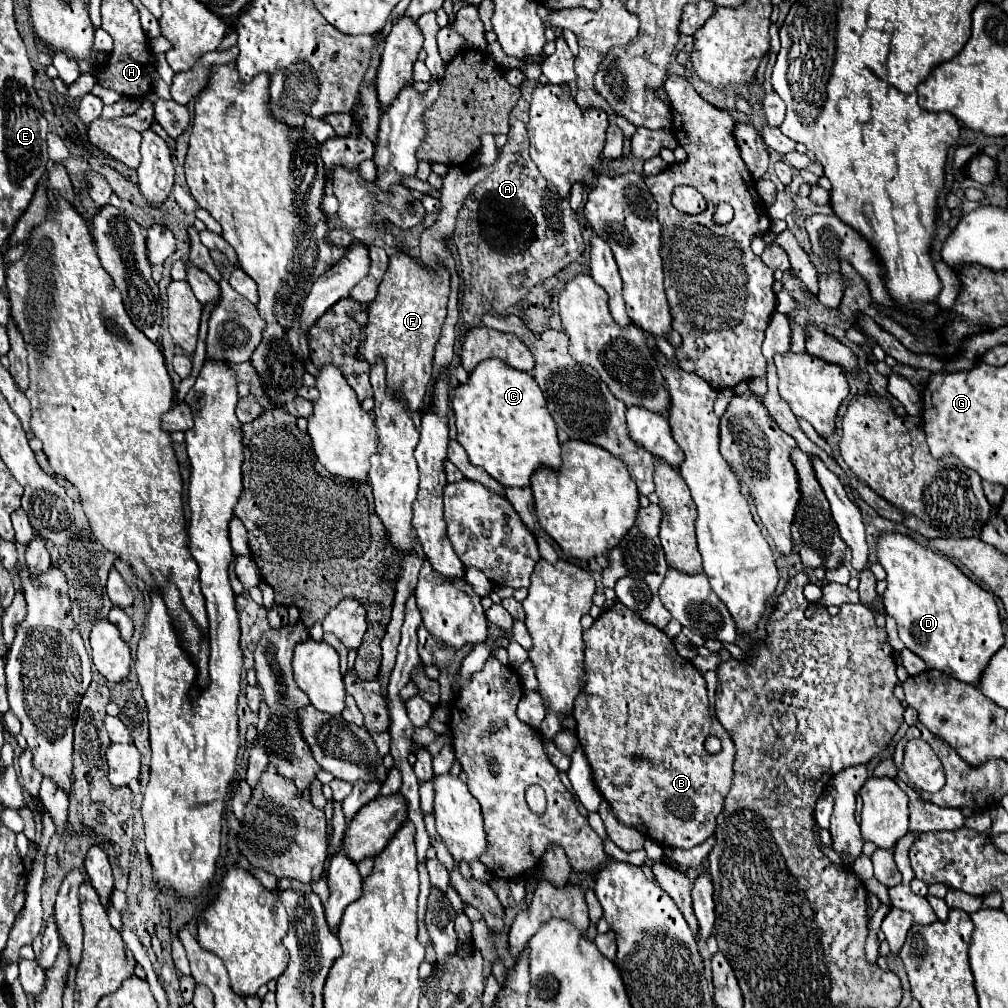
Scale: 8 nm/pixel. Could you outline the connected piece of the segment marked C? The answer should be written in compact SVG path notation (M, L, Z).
M492 358L492 360L480 362L472 370L468 382L460 384L454 390L452 410L454 410L454 416L456 416L456 428L458 428L456 440L468 452L470 462L474 466L484 468L504 488L508 488L508 486L526 488L528 480L530 480L530 476L534 474L536 468L540 468L540 466L560 468L562 466L560 442L558 442L558 436L556 436L556 424L552 422L552 416L546 410L542 390L536 386L536 380L530 374L526 374L522 370L514 370L504 360L500 362L500 358Z

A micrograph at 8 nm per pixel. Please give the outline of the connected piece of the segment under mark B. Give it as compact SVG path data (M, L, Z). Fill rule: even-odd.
M614 604L610 610L602 612L602 616L592 624L592 628L588 632L584 632L584 644L586 644L586 650L584 650L584 688L582 692L576 696L576 702L574 702L574 720L576 720L576 736L580 740L580 746L584 748L584 754L592 766L592 774L594 774L594 784L596 788L600 790L600 794L608 800L608 804L612 806L616 818L622 822L622 824L628 824L628 826L634 826L636 830L640 830L646 838L650 840L656 840L660 846L674 846L674 848L694 848L698 844L702 844L706 838L710 838L714 834L714 824L716 824L716 816L720 814L722 810L722 804L724 804L724 798L730 790L730 784L732 784L732 778L734 778L734 770L732 770L732 762L734 762L734 746L732 746L732 740L730 738L724 738L722 740L722 750L718 754L708 754L706 748L704 748L704 742L706 738L712 734L710 730L724 730L716 720L714 716L710 714L710 704L708 704L708 696L706 696L706 682L702 678L702 674L692 666L690 660L682 658L676 648L674 648L674 642L662 632L658 630L656 626L644 622L642 618L638 618L636 612L628 610L626 606L622 604Z

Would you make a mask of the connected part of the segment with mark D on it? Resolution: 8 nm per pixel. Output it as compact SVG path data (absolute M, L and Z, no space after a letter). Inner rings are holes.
M882 534L876 544L876 554L886 570L886 614L896 620L900 640L906 648L918 654L928 668L976 684L988 658L1004 646L994 596L972 582L952 560L920 546L906 534Z

